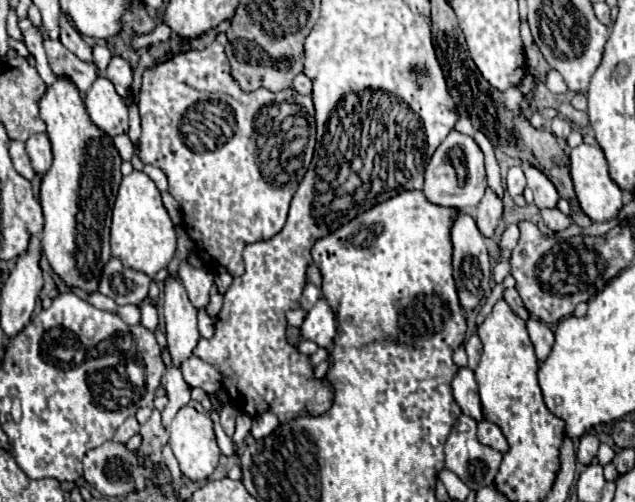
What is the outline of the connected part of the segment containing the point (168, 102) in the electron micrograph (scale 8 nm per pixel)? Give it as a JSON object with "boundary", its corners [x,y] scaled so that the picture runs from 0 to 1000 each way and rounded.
{"boundary":[[[346,64],[328,96],[287,104],[265,124],[255,124],[227,143],[217,203],[224,271],[214,307],[227,327],[249,331],[261,347],[268,386],[287,414],[293,462],[306,478],[312,510],[318,514],[324,534],[337,542],[356,538],[362,550],[372,554],[384,546],[384,490],[406,478],[422,478],[444,458],[444,450],[450,446],[457,398],[469,375],[463,371],[463,363],[450,371],[428,371],[413,355],[400,279],[400,227],[425,203],[447,203],[460,195],[463,183],[450,179],[431,187],[416,175],[397,187],[381,183],[362,151],[362,127],[353,108],[356,88],[356,68]]]}

